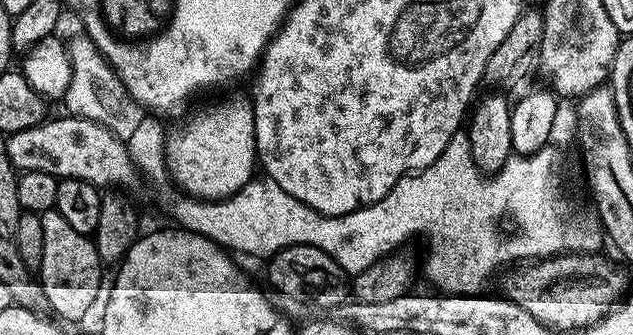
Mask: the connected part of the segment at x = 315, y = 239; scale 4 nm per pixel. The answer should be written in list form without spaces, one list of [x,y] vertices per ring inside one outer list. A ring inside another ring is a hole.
[[[79,33],[79,36],[70,39],[68,52],[71,81],[63,98],[66,112],[70,116],[85,118],[104,126],[116,138],[126,142],[129,157],[135,163],[142,182],[151,186],[152,197],[159,202],[160,209],[175,222],[172,224],[178,225],[184,231],[204,235],[228,252],[240,251],[243,255],[270,257],[286,247],[309,245],[329,253],[347,274],[356,275],[376,260],[399,249],[406,239],[411,239],[414,235],[428,235],[425,271],[428,279],[437,286],[434,288],[444,294],[474,295],[480,294],[486,288],[485,283],[502,263],[515,265],[520,261],[550,259],[552,255],[564,253],[595,253],[605,243],[604,232],[594,222],[591,224],[585,216],[575,213],[570,201],[563,197],[563,187],[559,184],[559,155],[554,151],[554,146],[545,146],[532,155],[512,154],[498,173],[485,177],[477,169],[473,153],[469,149],[469,141],[463,133],[452,137],[441,157],[433,161],[433,165],[399,179],[397,185],[393,185],[393,189],[389,189],[389,193],[381,197],[381,201],[349,214],[322,215],[320,211],[314,211],[309,205],[297,201],[297,197],[289,197],[289,193],[285,193],[285,189],[281,189],[277,181],[266,177],[253,177],[228,199],[195,199],[175,186],[167,174],[163,154],[165,126],[159,120],[162,118],[151,113],[145,114],[144,108],[128,94],[115,70],[105,61],[99,47],[93,45],[90,36]]]

